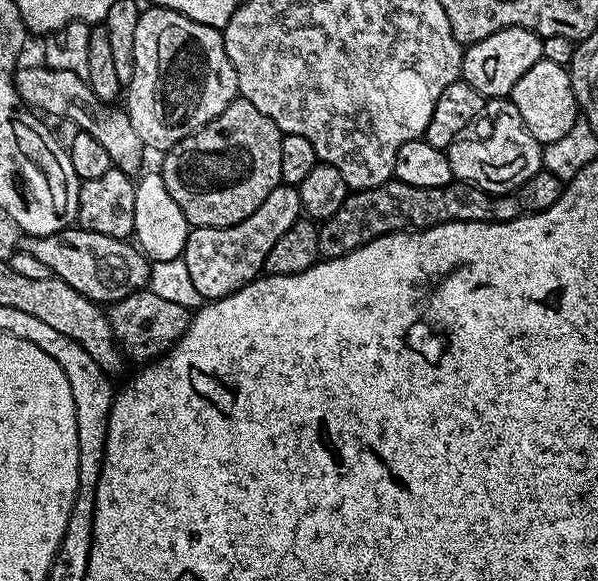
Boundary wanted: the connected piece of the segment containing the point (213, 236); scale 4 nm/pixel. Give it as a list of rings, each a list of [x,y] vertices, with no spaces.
[[[281,184],[274,188],[274,192],[270,192],[270,196],[266,196],[266,200],[262,200],[262,204],[258,204],[258,208],[254,212],[250,212],[250,216],[246,216],[246,220],[242,220],[238,224],[197,226],[189,229],[182,257],[186,269],[194,279],[194,288],[198,288],[198,292],[206,300],[215,300],[224,298],[235,290],[240,290],[248,282],[253,282],[255,278],[261,277],[264,261],[270,253],[270,248],[274,248],[274,243],[281,238],[282,232],[286,232],[290,228],[290,224],[297,222],[301,216],[299,189],[295,186]]]

